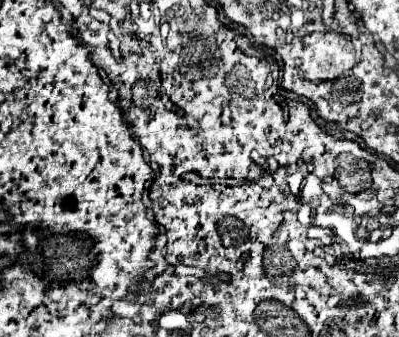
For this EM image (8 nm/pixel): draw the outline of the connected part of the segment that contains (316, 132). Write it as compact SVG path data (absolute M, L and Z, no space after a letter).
M286 100L289 107L289 124L286 123L286 139L294 152L300 152L298 159L299 169L304 175L310 173L317 176L321 181L326 177L333 177L336 168L337 156L345 152L345 140L336 140L333 136L324 132L314 119L307 114L307 105L299 100Z

